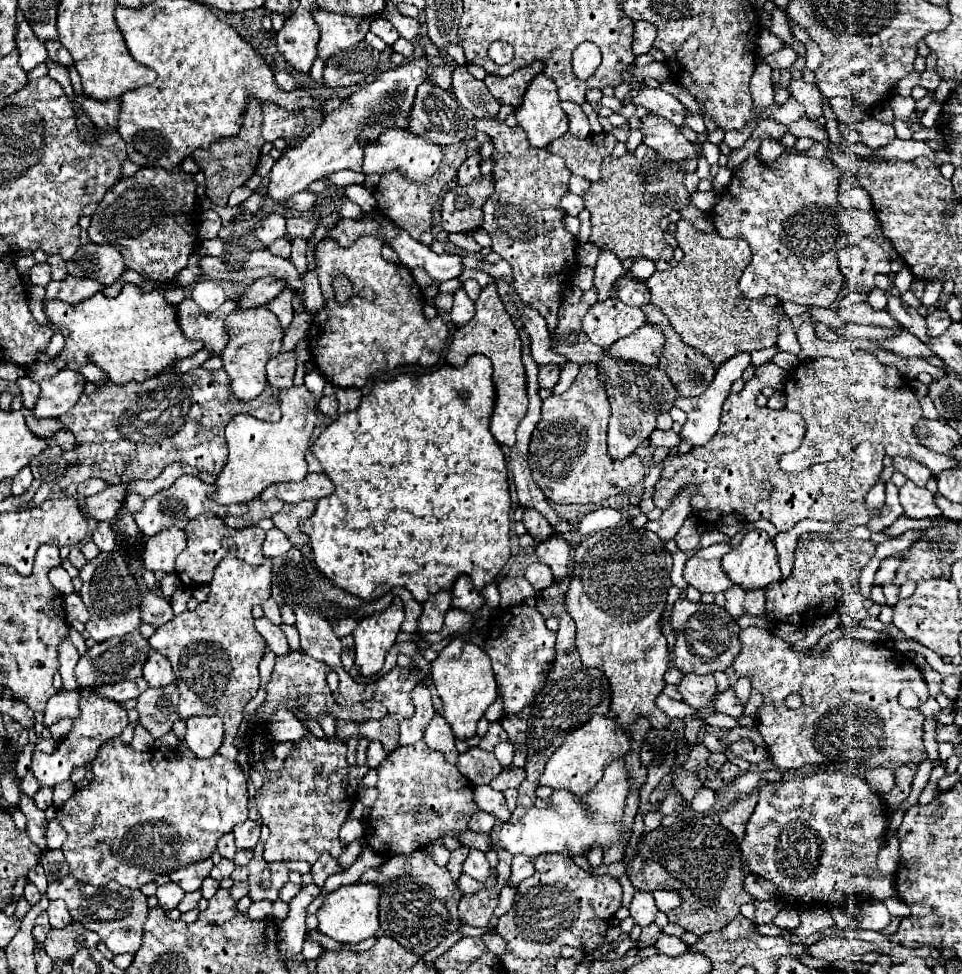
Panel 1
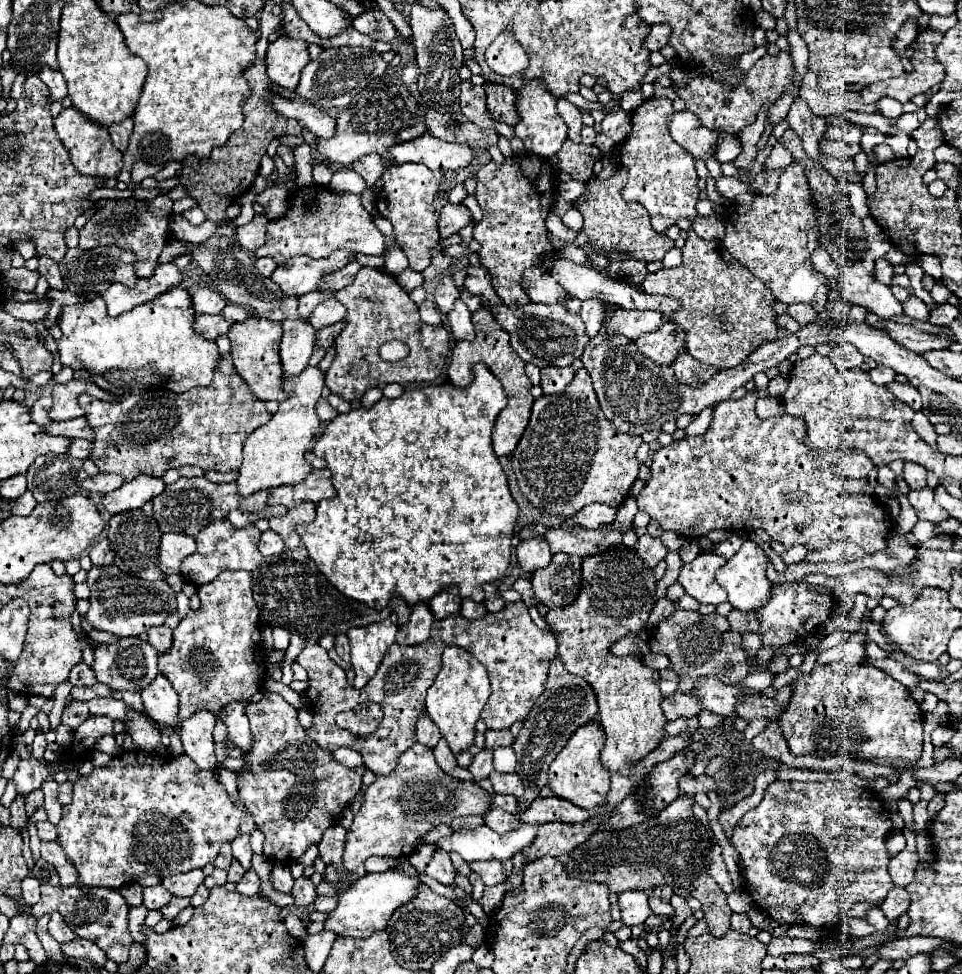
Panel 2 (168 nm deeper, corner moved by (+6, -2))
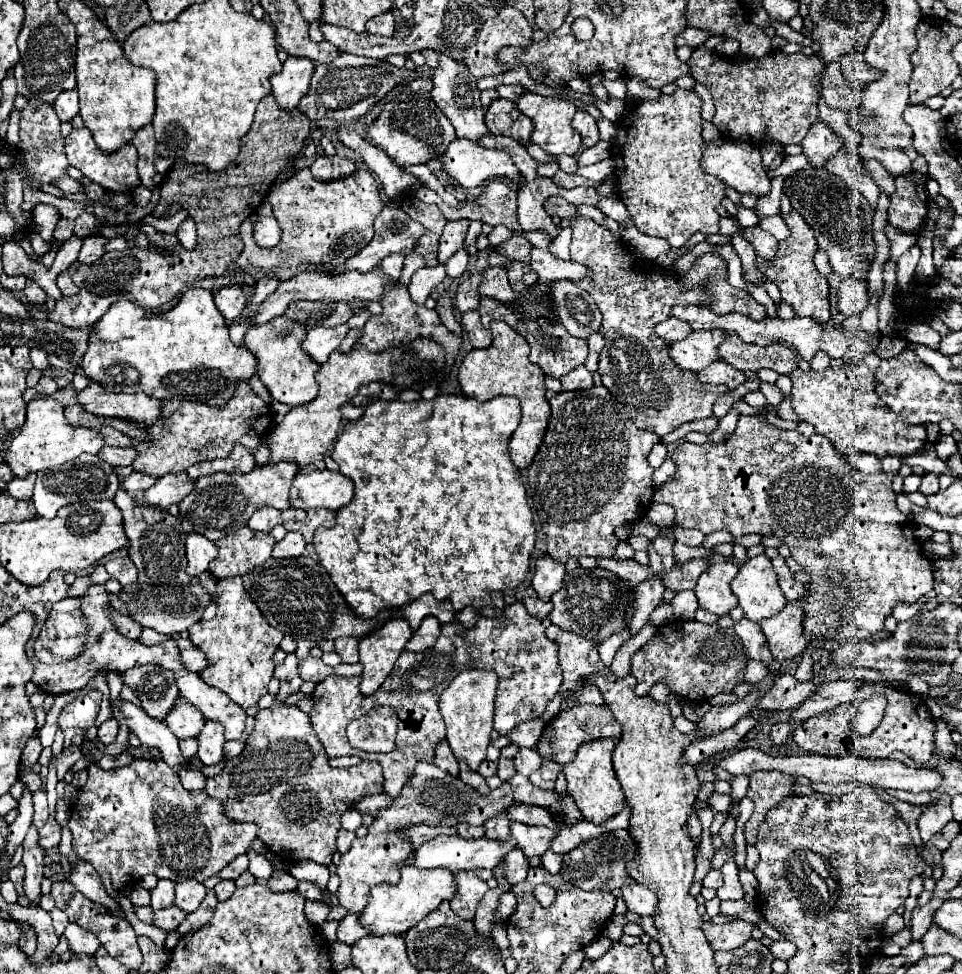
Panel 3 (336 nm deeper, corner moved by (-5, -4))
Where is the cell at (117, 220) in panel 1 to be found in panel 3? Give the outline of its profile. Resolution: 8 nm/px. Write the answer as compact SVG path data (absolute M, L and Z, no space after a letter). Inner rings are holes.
M96 233L90 235L90 237L86 237L86 239L84 239L84 245L82 245L82 249L80 249L78 261L80 261L80 263L86 263L86 265L98 261L98 259L106 253L106 243L108 243L108 241L110 241L108 237L96 235Z

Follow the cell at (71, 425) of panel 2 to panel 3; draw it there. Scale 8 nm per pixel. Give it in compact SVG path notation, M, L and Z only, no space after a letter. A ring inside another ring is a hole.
M102 427L102 429L98 429L98 433L102 435L104 443L110 445L110 447L132 447L132 439L126 437L126 435L122 435L114 427Z

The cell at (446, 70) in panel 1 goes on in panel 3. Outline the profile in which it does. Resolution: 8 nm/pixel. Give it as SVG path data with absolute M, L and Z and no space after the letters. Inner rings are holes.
M438 55L438 67L434 69L434 89L432 89L432 99L434 103L442 109L442 113L450 119L450 123L456 129L458 137L476 141L482 135L486 135L486 123L484 123L484 111L480 105L480 89L476 87L474 75L468 73L466 63L450 59L448 55Z

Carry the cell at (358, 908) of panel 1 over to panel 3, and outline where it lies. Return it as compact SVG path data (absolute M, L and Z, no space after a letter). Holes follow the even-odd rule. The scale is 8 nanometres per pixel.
M410 865L402 867L400 875L402 877L396 885L380 883L378 887L372 887L368 905L358 915L362 927L366 927L370 935L402 935L420 919L424 919L424 915L434 911L442 901L450 901L454 895L452 873L446 869L418 869Z

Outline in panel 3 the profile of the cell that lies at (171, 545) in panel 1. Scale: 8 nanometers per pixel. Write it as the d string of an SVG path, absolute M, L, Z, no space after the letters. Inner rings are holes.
M190 533L186 537L186 571L190 577L200 577L208 569L208 563L218 555L218 549L212 541L208 541L204 535Z

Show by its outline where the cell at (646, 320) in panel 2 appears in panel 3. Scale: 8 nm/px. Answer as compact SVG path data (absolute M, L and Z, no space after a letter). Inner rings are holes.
M670 317L670 319L662 321L662 323L658 323L658 325L654 327L654 331L656 331L656 335L658 335L660 339L672 343L672 341L684 339L692 329L690 329L690 325L686 325L686 323L680 321L678 317Z

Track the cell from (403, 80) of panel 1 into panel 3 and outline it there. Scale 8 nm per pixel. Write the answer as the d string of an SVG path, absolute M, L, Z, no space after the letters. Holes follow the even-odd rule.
M426 75L408 81L406 89L402 89L402 95L398 95L398 99L394 101L388 101L380 117L366 131L370 143L386 151L400 167L426 163L438 157L456 137L452 123L430 99L430 91L432 91L432 79Z

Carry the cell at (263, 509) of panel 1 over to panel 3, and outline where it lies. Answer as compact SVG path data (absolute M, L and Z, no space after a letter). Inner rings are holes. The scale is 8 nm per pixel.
M262 507L258 511L254 511L254 515L248 521L248 527L254 531L270 531L274 525L280 525L284 521L302 521L306 517L306 511L302 509L286 509L286 511L278 511L274 507Z

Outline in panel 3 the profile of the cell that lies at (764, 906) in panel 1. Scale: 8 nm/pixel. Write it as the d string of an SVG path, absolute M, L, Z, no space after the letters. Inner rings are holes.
M734 919L726 925L714 925L712 921L704 923L704 933L706 939L710 941L712 949L720 949L720 951L732 951L740 945L744 945L754 931L752 923L746 923L742 919Z

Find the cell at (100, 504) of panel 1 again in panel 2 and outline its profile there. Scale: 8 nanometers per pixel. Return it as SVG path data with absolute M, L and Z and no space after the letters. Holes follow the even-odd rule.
M139 475L133 481L119 487L117 491L111 491L111 493L103 495L101 503L103 503L107 513L115 515L115 513L123 513L123 511L143 507L147 501L161 495L163 491L165 491L165 483L163 483L161 477Z

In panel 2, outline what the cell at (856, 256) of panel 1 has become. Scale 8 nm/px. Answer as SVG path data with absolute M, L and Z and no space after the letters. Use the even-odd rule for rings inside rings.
M817 249L817 251L811 255L811 263L813 263L815 271L823 273L825 277L835 277L835 263L831 261L831 257L829 257L827 251Z

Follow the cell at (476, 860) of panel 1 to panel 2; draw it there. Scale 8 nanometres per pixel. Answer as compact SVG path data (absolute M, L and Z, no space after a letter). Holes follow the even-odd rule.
M491 859L491 861L473 861L469 865L477 875L481 875L481 879L487 887L507 881L507 873L503 869L503 863L495 861L495 859Z

